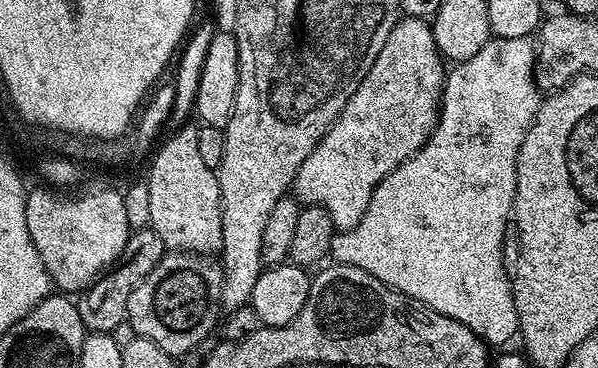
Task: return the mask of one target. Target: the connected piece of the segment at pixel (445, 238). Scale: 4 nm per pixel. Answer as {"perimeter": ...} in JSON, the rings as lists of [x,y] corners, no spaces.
{"perimeter":[[[491,37],[488,44],[484,44],[484,48],[480,48],[480,52],[476,52],[476,56],[472,56],[472,60],[464,60],[457,63],[447,73],[446,85],[442,87],[442,101],[440,103],[440,109],[438,112],[438,123],[436,128],[432,132],[432,136],[421,146],[419,150],[413,154],[404,164],[400,164],[400,168],[396,168],[392,173],[388,175],[376,188],[376,192],[372,192],[372,200],[368,200],[368,212],[364,212],[364,216],[360,216],[360,224],[356,224],[354,230],[344,230],[334,235],[334,243],[330,246],[329,257],[333,259],[335,263],[343,266],[355,266],[360,268],[364,272],[368,272],[372,276],[376,276],[376,280],[380,280],[386,286],[392,287],[394,290],[399,290],[404,296],[408,296],[412,300],[416,300],[420,304],[424,304],[428,308],[432,308],[436,312],[440,312],[444,316],[448,316],[452,320],[460,320],[460,324],[464,324],[468,328],[472,328],[472,332],[476,332],[476,336],[480,336],[487,342],[487,344],[495,344],[494,342],[506,342],[510,337],[515,337],[518,334],[518,313],[516,312],[516,304],[514,303],[514,297],[512,296],[512,288],[510,287],[510,281],[506,275],[506,269],[504,268],[504,260],[502,259],[502,244],[506,241],[508,233],[508,227],[512,222],[512,215],[514,212],[514,197],[516,196],[516,160],[518,159],[518,153],[520,152],[520,144],[524,140],[524,136],[528,132],[528,128],[534,122],[534,117],[538,111],[540,105],[540,91],[538,84],[534,80],[534,55],[536,53],[536,46],[530,38],[496,38]]]}

